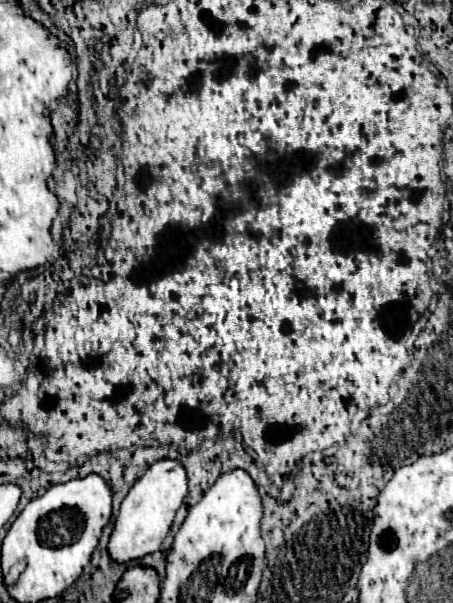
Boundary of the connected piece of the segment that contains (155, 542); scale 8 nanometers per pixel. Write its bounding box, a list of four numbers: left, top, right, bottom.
[109,460,187,562]

